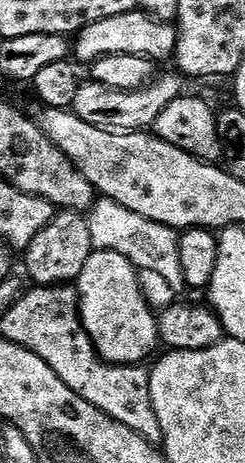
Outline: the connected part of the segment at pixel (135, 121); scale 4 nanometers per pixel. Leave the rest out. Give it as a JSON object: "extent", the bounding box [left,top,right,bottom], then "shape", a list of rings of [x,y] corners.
{"extent":[71,75,183,132],"shape":[[[158,75],[148,86],[136,88],[134,92],[115,90],[111,86],[103,86],[92,79],[82,82],[79,86],[79,94],[75,94],[75,102],[71,110],[79,118],[83,118],[83,122],[91,122],[91,126],[118,132],[139,132],[152,129],[155,118],[163,114],[167,102],[175,102],[175,98],[183,92],[181,88],[183,80],[180,75],[160,76]]]}

